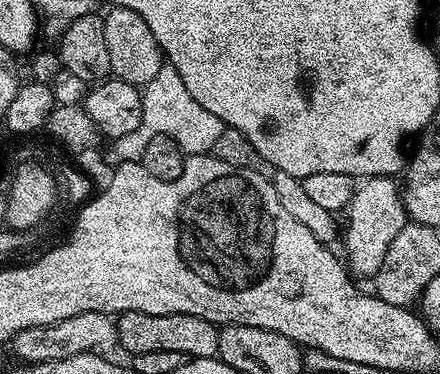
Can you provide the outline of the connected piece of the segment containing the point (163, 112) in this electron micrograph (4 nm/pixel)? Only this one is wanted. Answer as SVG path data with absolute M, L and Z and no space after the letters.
M165 64L158 68L154 80L150 80L142 88L142 120L134 132L126 132L126 136L115 139L108 150L108 158L112 164L121 162L139 162L146 152L146 144L154 140L154 136L170 136L179 144L185 155L207 154L214 148L214 140L222 136L226 129L222 120L214 116L214 112L206 112L190 92L186 92L186 84L182 84L182 76L172 66Z

